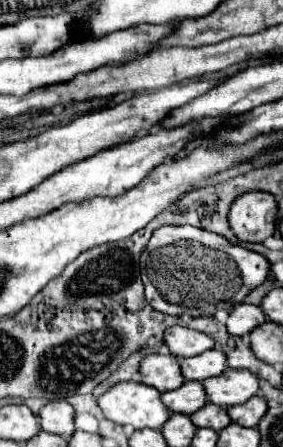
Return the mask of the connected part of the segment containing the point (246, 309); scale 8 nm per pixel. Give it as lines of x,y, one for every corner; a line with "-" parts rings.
239,304
237,308
233,308
229,312
229,318
225,322
227,332
231,336
245,336
249,334
253,328
257,328
257,324
263,324
267,318
263,314
263,310
259,306
253,304

